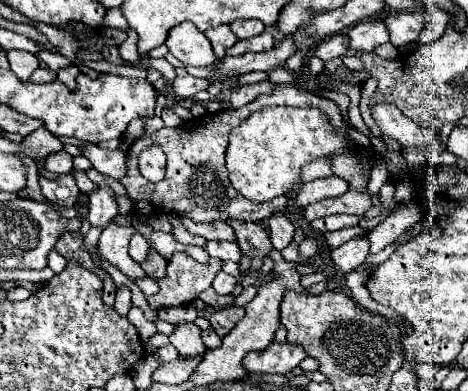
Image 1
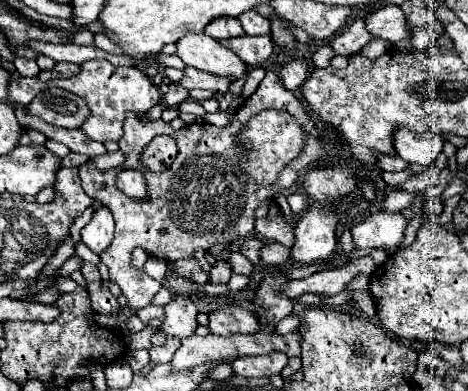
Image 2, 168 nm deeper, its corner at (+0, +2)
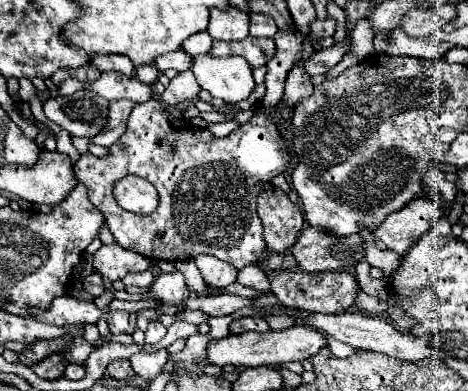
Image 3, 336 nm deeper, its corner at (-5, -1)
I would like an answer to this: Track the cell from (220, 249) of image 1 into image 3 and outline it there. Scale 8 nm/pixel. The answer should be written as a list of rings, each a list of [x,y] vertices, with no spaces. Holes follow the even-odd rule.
[[[246,266],[238,272],[238,278],[236,282],[240,282],[242,286],[248,286],[248,288],[254,288],[262,294],[268,294],[270,292],[270,282],[266,278],[266,274],[258,268],[258,266]]]

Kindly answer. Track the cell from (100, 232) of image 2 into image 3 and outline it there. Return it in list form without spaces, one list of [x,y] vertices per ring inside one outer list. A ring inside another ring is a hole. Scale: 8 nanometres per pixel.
[[[118,244],[112,246],[102,246],[94,254],[94,270],[108,282],[122,280],[128,272],[144,272],[150,270],[150,260],[146,256],[140,256],[132,250],[126,250]]]

